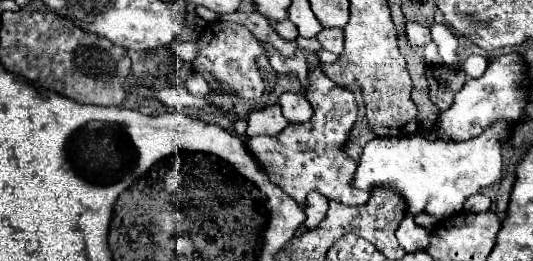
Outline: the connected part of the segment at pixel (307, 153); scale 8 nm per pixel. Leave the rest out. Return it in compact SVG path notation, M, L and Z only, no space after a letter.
M308 53L306 63L310 83L306 89L306 97L314 109L312 117L306 123L290 123L278 135L252 137L248 141L248 149L266 169L272 183L278 183L302 207L310 191L320 191L324 197L330 197L344 205L364 205L370 199L370 193L352 189L350 183L352 173L356 171L356 163L342 149L358 115L354 93L346 87L336 85L334 81L328 81L328 77L320 71L320 57L316 53Z

